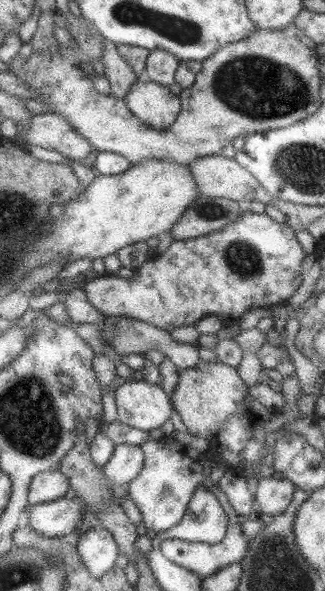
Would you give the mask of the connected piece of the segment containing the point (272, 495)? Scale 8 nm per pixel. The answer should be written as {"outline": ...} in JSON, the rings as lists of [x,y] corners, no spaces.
{"outline":[[[271,476],[258,479],[253,495],[258,503],[261,518],[271,518],[282,513],[292,503],[290,500],[295,490],[294,483],[285,479],[272,478]]]}

